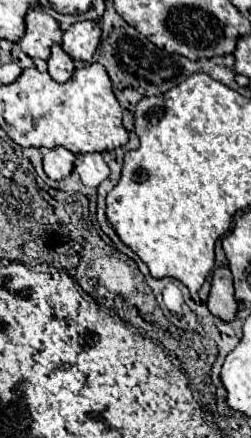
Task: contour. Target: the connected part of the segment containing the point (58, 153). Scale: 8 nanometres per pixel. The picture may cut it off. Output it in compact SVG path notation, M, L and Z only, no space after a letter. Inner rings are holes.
M63 146L45 150L43 154L43 170L51 180L67 178L73 172L73 166L75 166L75 156Z

